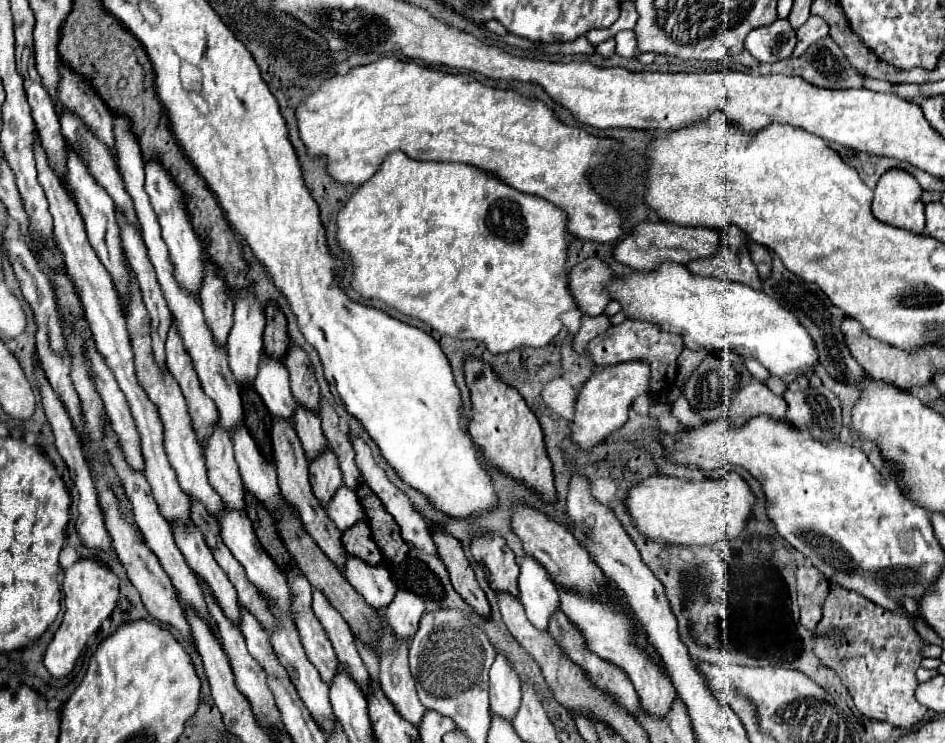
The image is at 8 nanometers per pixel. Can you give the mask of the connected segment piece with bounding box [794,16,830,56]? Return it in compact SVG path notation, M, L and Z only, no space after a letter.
M810 16L808 22L804 22L802 28L798 28L798 44L796 44L794 56L802 54L810 44L826 36L830 36L830 26L820 16Z

